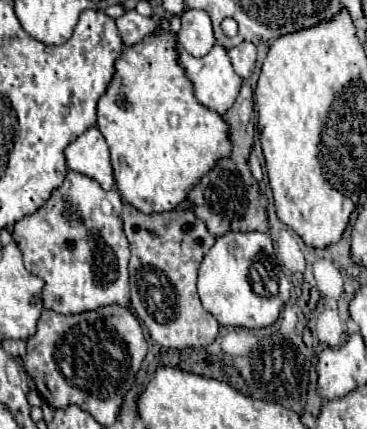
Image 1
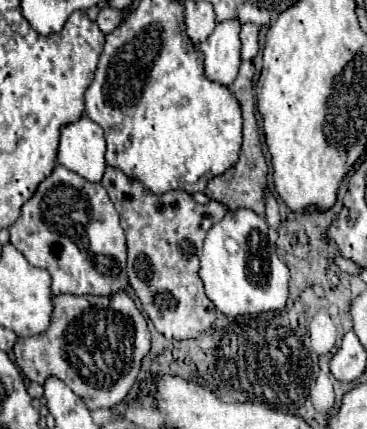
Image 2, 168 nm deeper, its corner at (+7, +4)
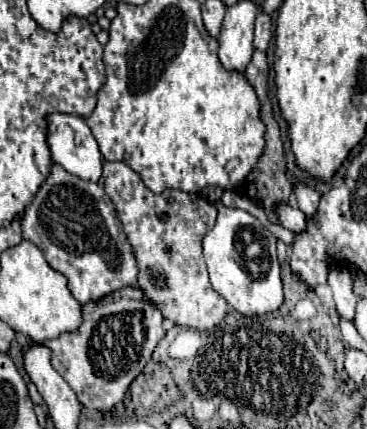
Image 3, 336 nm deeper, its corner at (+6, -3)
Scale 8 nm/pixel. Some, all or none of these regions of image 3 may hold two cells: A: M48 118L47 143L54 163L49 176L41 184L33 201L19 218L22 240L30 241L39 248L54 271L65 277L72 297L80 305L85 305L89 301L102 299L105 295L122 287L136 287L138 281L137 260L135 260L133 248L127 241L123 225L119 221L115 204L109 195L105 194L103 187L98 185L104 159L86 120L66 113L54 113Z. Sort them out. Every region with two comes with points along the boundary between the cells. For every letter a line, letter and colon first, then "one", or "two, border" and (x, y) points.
A: two, border (54, 163), (60, 164), (68, 172), (80, 178), (97, 182)

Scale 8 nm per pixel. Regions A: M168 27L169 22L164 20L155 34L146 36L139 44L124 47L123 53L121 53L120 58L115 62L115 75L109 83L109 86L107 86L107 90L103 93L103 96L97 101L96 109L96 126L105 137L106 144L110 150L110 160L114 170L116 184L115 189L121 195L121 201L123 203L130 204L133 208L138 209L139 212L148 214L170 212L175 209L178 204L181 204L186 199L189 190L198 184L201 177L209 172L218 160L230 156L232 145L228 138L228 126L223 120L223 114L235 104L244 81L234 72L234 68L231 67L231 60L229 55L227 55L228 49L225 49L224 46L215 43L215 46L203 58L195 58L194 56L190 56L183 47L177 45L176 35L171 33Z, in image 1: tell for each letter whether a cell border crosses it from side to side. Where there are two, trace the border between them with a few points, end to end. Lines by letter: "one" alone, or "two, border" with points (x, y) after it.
A: two, border (178, 45), (174, 49), (177, 62), (193, 88), (194, 97), (222, 117)

